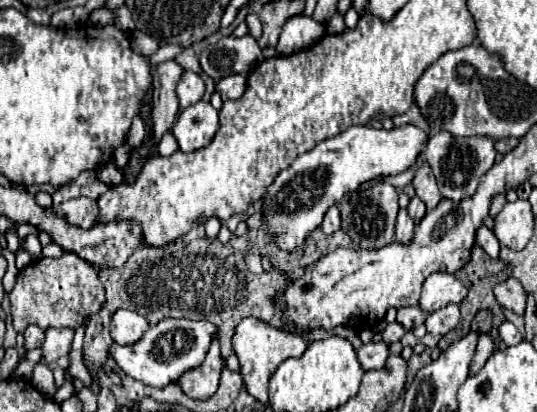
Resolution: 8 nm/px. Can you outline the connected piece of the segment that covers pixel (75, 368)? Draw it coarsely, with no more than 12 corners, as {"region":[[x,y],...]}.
{"region":[[84,325],[76,329],[76,337],[70,351],[72,377],[84,381],[90,387],[92,375],[84,367],[82,337]]}

